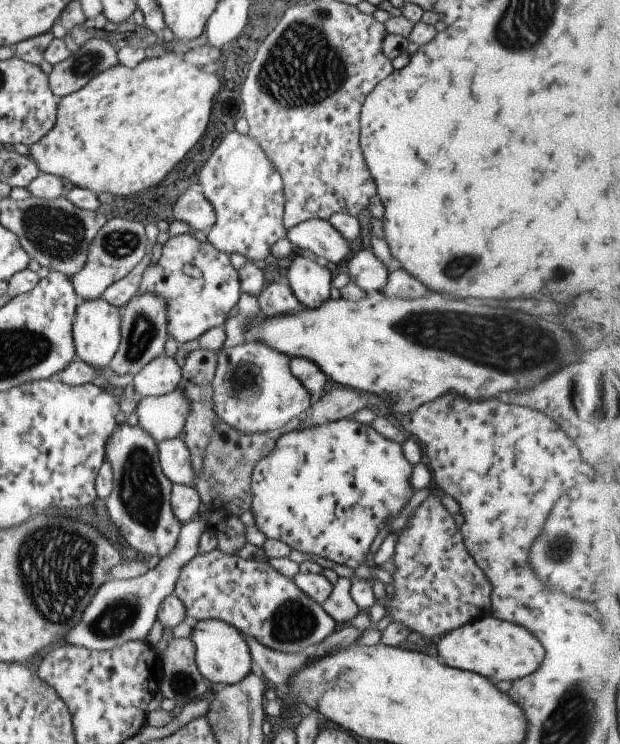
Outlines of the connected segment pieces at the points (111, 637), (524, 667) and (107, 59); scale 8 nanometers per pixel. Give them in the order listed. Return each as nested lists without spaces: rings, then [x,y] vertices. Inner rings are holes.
[[[203,510],[194,519],[182,523],[174,550],[168,556],[164,556],[156,568],[137,578],[110,580],[98,588],[92,602],[86,606],[80,622],[64,634],[64,642],[89,650],[104,651],[114,650],[126,642],[146,641],[155,621],[158,620],[162,602],[174,591],[180,570],[200,553],[198,542],[200,536],[209,528],[208,515]]]
[[[491,614],[460,626],[460,628],[451,631],[443,637],[438,643],[438,656],[440,660],[443,658],[442,662],[444,664],[452,668],[480,674],[494,683],[498,683],[501,680],[514,683],[516,680],[521,680],[530,674],[534,674],[542,666],[545,658],[544,646],[540,644],[540,640],[534,634],[530,634],[522,626],[494,618]]]
[[[102,38],[86,40],[72,56],[54,65],[49,86],[55,96],[64,98],[81,90],[92,78],[119,65],[117,50]]]

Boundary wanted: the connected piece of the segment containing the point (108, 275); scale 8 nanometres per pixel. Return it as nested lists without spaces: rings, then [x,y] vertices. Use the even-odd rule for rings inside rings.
[[[112,218],[98,230],[88,248],[86,264],[80,272],[70,276],[80,300],[98,300],[114,282],[127,276],[147,254],[148,238],[142,223],[124,218]]]

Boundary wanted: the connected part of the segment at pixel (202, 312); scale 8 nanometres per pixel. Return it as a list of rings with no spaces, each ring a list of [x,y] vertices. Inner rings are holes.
[[[193,233],[180,234],[171,237],[162,248],[162,256],[157,263],[151,263],[143,272],[141,282],[135,294],[158,294],[166,302],[166,320],[168,320],[169,335],[179,344],[200,338],[202,334],[226,324],[226,320],[236,308],[242,294],[238,272],[232,267],[229,255],[210,245],[210,242],[200,242]]]

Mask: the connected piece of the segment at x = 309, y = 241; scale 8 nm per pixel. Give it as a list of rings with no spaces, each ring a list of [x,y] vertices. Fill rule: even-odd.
[[[311,219],[287,230],[287,240],[297,251],[308,250],[318,258],[340,264],[356,248],[355,243],[348,242],[329,220]]]

